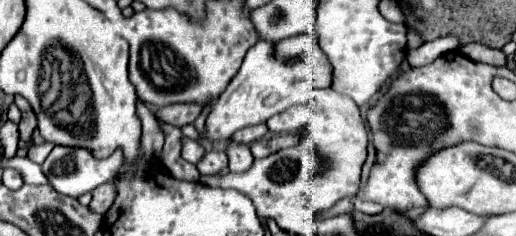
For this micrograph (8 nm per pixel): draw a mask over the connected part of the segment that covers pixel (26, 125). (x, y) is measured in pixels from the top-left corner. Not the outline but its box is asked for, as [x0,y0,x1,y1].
[16,96,36,142]

